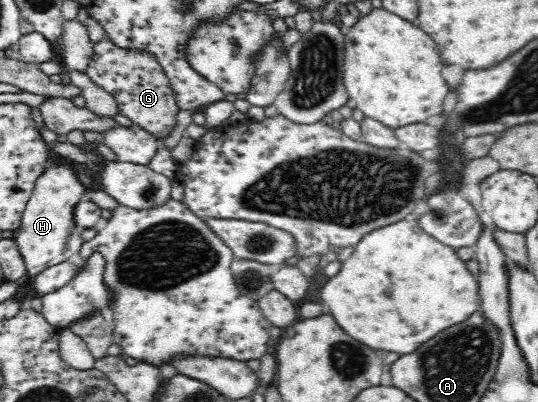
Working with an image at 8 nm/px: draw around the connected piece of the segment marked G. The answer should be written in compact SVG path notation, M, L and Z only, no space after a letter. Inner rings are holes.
M105 36L102 41L94 44L93 56L85 73L97 86L113 95L118 113L127 116L135 126L150 132L157 140L163 140L170 135L180 108L169 79L152 54L142 50L119 48Z

